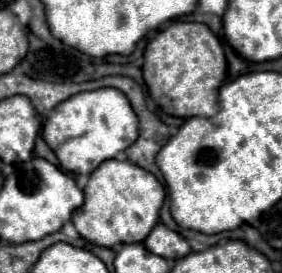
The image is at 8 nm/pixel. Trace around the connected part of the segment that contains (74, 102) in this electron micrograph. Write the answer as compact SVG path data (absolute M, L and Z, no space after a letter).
M97 89L77 93L63 103L59 103L43 127L43 139L55 151L59 165L71 173L93 173L103 161L113 159L117 153L125 151L137 139L137 115L133 113L127 97L113 89Z

